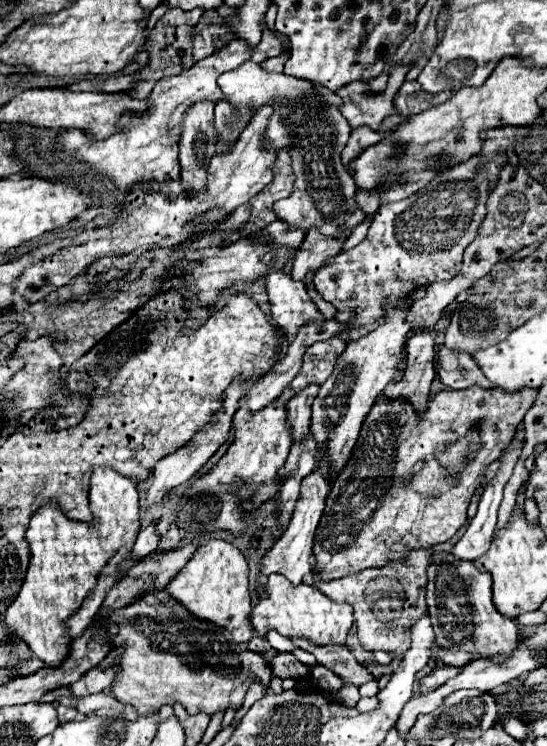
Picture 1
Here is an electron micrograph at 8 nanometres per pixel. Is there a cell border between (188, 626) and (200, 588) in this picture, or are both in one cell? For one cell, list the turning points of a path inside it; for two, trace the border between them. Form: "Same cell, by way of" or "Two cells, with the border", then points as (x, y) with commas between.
Two cells, with the border (171, 597), (176, 602), (179, 602), (193, 617), (201, 621), (208, 621), (217, 627), (230, 631), (232, 638), (242, 646)

